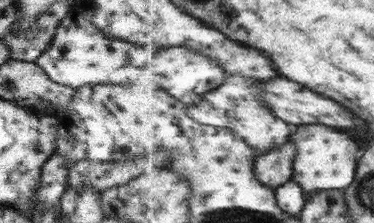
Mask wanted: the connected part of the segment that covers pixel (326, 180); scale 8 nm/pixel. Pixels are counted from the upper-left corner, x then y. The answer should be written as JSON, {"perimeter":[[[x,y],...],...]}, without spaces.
{"perimeter":[[[306,125],[298,127],[298,131],[292,134],[291,141],[296,145],[293,180],[304,190],[305,198],[323,190],[346,190],[356,179],[358,143],[354,137],[342,131],[334,131],[332,127]]]}

